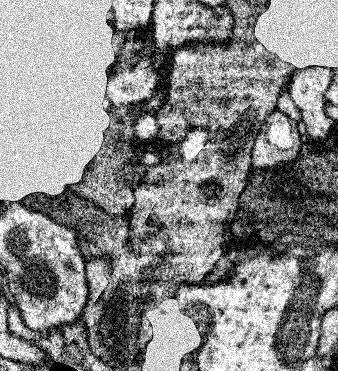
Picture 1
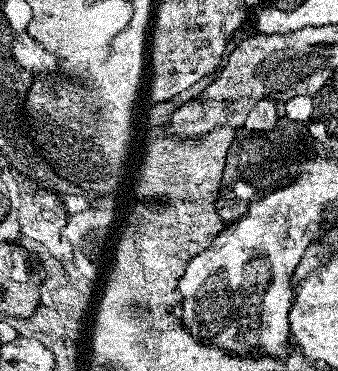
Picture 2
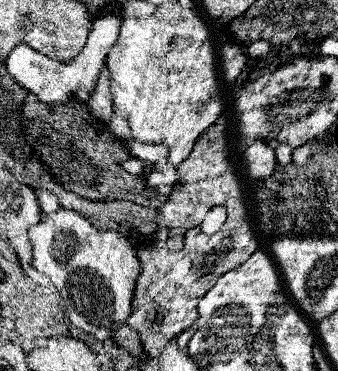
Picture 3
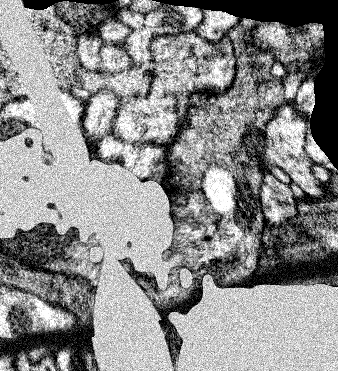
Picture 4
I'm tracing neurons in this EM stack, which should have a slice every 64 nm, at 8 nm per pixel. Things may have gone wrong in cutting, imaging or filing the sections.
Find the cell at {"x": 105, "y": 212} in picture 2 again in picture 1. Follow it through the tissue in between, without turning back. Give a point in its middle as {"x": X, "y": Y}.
{"x": 45, "y": 267}

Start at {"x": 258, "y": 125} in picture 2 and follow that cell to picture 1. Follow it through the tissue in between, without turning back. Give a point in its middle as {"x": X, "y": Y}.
{"x": 278, "y": 143}

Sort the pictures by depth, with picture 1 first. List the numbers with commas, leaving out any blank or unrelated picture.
1, 4, 3, 2

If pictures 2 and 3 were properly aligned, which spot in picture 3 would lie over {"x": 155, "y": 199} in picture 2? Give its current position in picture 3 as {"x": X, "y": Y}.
{"x": 215, "y": 216}

